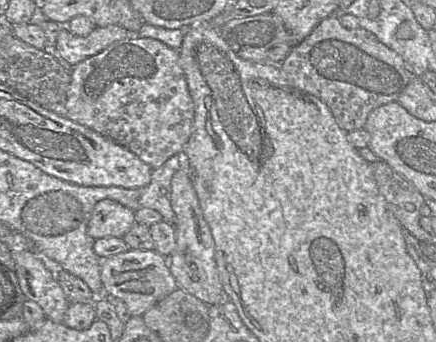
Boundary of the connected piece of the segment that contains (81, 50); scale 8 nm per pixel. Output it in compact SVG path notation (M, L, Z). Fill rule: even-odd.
M120 25L96 26L87 36L74 35L67 26L63 26L56 40L56 47L61 56L75 66L88 57L96 55L110 44L132 39L132 32Z

